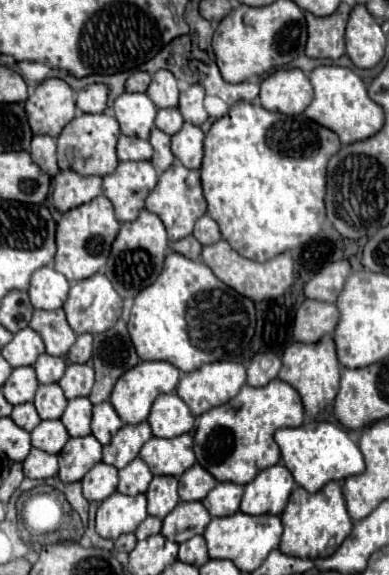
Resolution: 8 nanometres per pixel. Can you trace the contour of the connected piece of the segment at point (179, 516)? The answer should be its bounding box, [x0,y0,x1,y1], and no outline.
[161,501,211,543]

